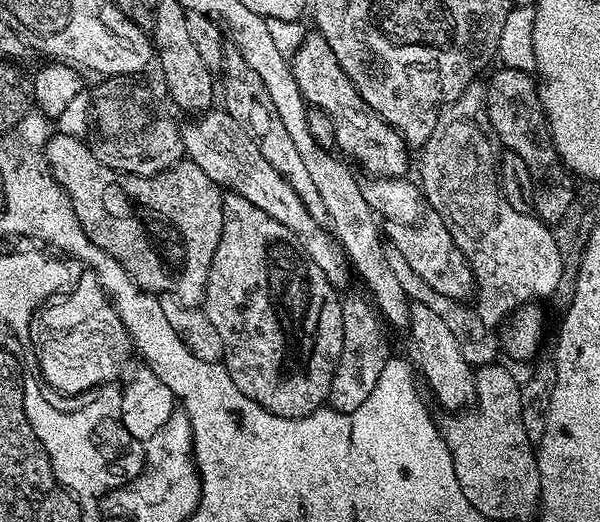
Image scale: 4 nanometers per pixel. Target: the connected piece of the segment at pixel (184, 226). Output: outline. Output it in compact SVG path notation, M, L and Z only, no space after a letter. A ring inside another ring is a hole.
M69 134L50 137L44 147L45 158L53 171L53 179L69 193L71 208L83 224L83 232L107 256L119 260L135 280L135 284L151 294L175 294L183 304L200 307L205 300L205 285L211 272L211 260L215 248L219 248L219 236L223 232L223 204L225 194L194 162L182 160L171 170L152 178L140 178L138 174L120 174L107 168L89 151L88 145Z

